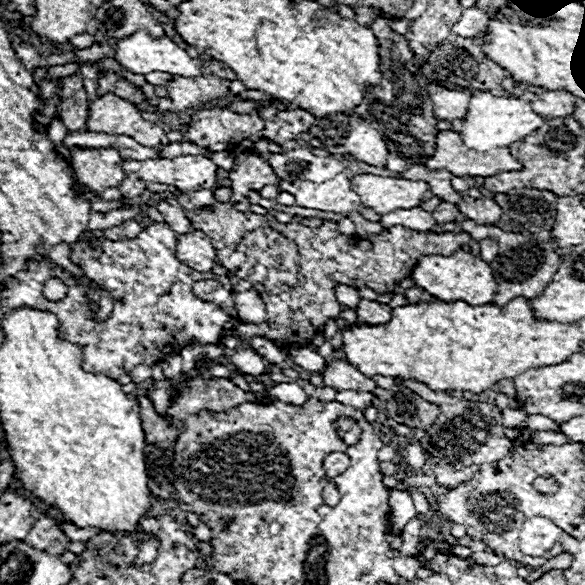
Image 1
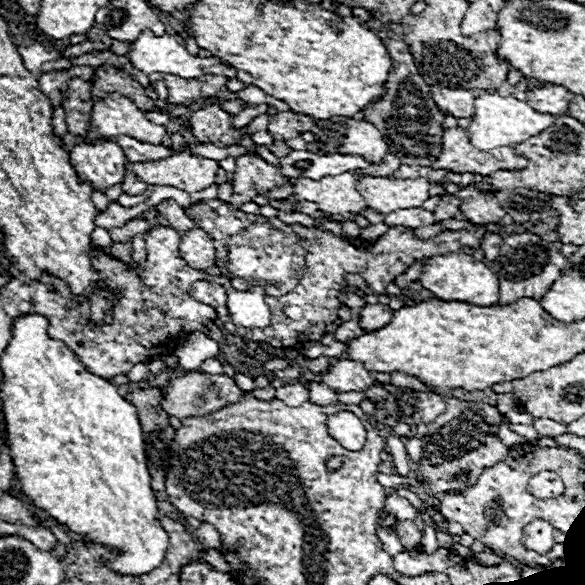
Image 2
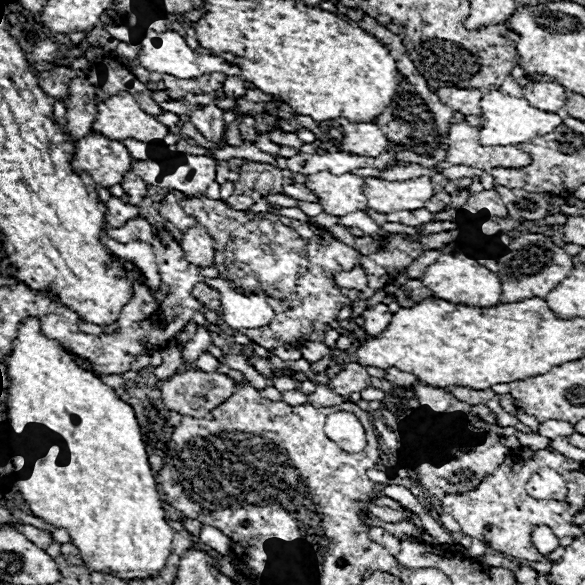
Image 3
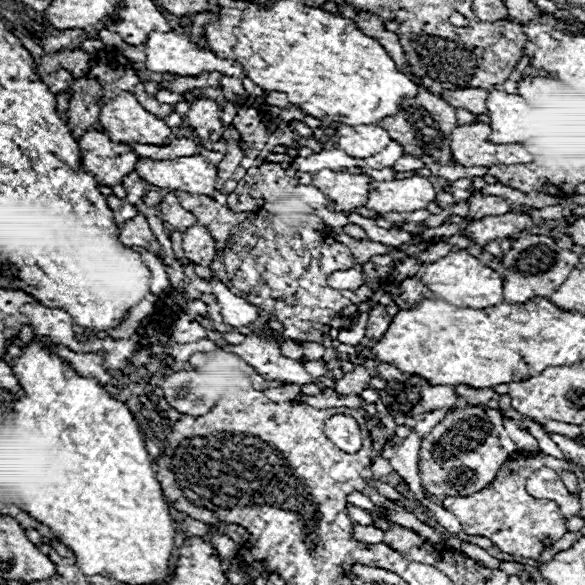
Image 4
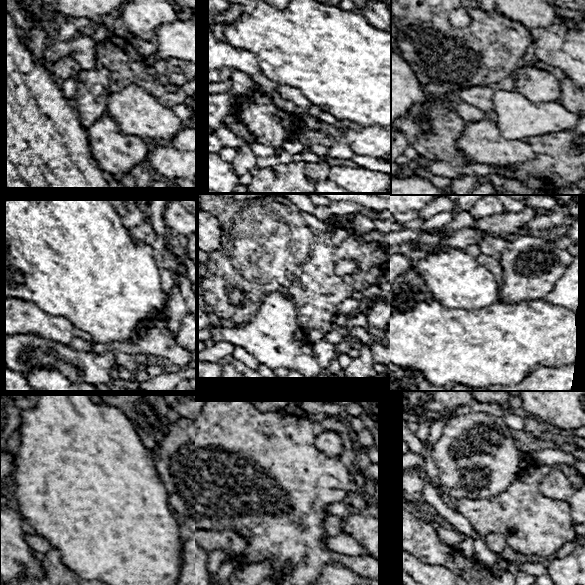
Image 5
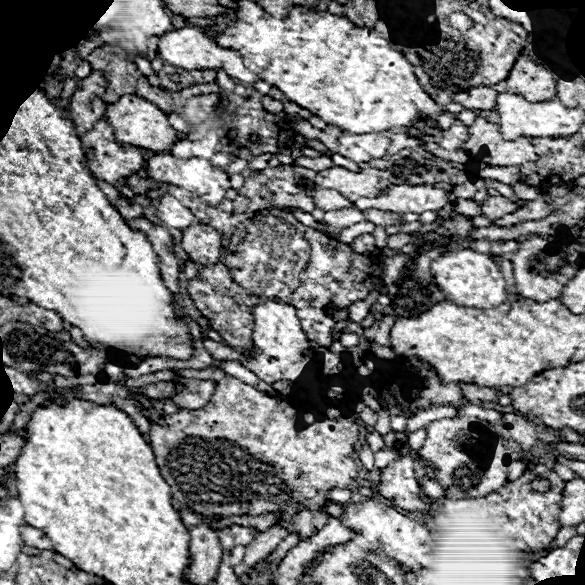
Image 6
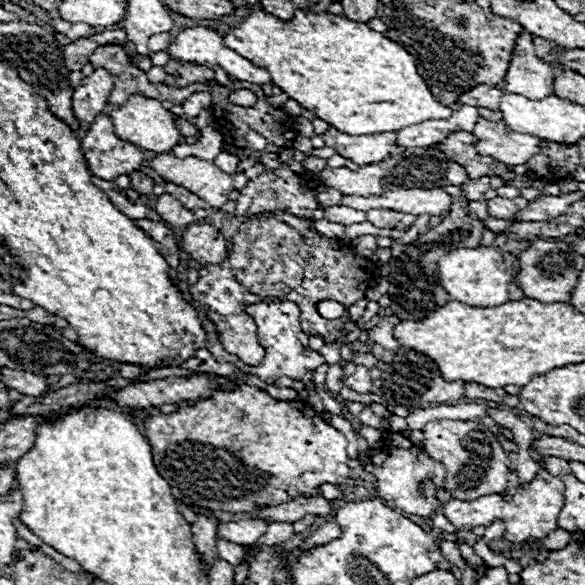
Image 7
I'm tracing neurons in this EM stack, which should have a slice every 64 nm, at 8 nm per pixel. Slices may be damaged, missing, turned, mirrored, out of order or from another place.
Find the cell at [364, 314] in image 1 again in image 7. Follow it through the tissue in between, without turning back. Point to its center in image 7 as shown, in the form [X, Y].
[382, 334]

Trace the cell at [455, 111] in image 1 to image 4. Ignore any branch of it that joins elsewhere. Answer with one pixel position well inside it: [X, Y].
[474, 100]

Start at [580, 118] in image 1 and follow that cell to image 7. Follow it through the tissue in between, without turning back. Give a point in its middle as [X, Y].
[577, 89]

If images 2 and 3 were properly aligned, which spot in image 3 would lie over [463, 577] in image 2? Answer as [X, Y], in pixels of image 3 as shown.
[463, 577]

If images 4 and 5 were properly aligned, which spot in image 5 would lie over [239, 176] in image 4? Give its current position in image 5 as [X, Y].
[252, 173]

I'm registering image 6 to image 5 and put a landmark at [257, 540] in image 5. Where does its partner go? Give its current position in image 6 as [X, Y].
[269, 529]

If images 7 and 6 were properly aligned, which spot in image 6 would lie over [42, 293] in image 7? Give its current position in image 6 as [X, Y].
[42, 293]

